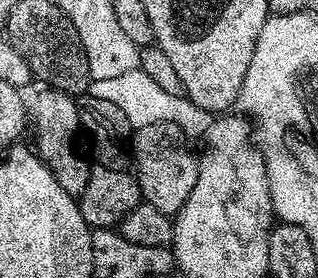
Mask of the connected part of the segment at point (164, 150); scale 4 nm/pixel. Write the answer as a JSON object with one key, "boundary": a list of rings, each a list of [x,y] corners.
{"boundary":[[[156,123],[136,128],[131,135],[131,163],[135,168],[137,183],[141,186],[141,198],[159,213],[176,216],[179,209],[191,197],[199,170],[199,159],[189,148],[190,136],[180,123]]]}

